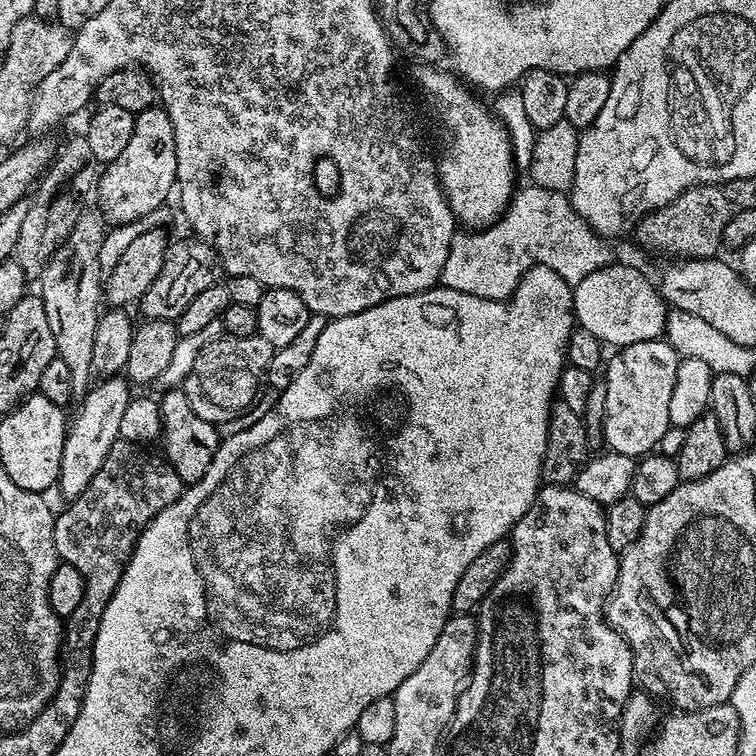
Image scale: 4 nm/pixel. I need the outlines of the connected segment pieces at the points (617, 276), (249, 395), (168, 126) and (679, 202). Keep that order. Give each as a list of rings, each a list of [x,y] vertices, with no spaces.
[[[619,262],[599,268],[573,289],[573,317],[577,325],[612,348],[661,339],[667,313],[668,306],[659,289],[638,269]]]
[[[259,334],[246,338],[228,336],[206,345],[182,385],[190,406],[194,406],[194,414],[217,426],[238,419],[255,402],[260,384],[262,388],[265,383],[273,351],[270,342]]]
[[[153,106],[144,112],[135,113],[133,137],[126,145],[126,150],[106,164],[99,173],[98,188],[100,186],[99,211],[109,225],[134,224],[143,221],[143,216],[148,216],[168,196],[168,191],[173,191],[176,184],[176,147],[174,146],[174,126],[170,122],[167,112],[163,107]]]
[[[699,184],[678,194],[674,202],[642,217],[634,229],[634,237],[642,247],[652,252],[665,252],[668,258],[712,258],[724,244],[724,231],[733,214],[723,187]]]

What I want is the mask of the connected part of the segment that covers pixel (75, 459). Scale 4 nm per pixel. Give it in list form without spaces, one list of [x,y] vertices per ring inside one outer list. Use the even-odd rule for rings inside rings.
[[[111,375],[102,383],[105,384],[97,383],[83,397],[84,405],[77,412],[73,422],[71,419],[64,434],[58,489],[60,488],[61,494],[66,498],[65,501],[68,502],[77,500],[82,490],[90,486],[90,478],[94,478],[94,474],[102,470],[102,462],[106,462],[114,442],[120,439],[122,413],[126,411],[126,406],[132,401],[134,395],[129,381],[123,375]]]

